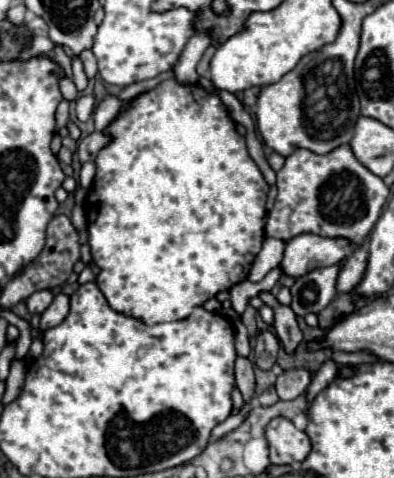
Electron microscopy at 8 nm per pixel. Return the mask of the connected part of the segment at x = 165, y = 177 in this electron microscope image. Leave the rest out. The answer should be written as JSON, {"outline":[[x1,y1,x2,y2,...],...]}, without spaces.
{"outline":[[171,78,171,80,161,82,153,90,139,94,127,110,119,112,119,116,107,128,107,132,113,136,113,140,99,152,99,156,95,160,97,174,95,174,93,186,91,186,87,200,85,200,85,212,87,212,87,222,89,222,87,228,89,228,91,256,93,256,95,264,101,268,101,272,97,276,97,284,99,284,101,292,105,294,107,302,111,304,111,308,117,312,135,316,147,324,181,320,181,318,187,318,193,308,203,306,207,300,215,298,219,292,225,292,231,286,247,280,251,262,257,256,257,252,265,240,265,218,267,218,265,200,267,200,269,186,263,180,257,164,249,158,243,136,237,134,235,122,227,116,227,110,221,104,219,96,205,92,199,84,179,84]]}

